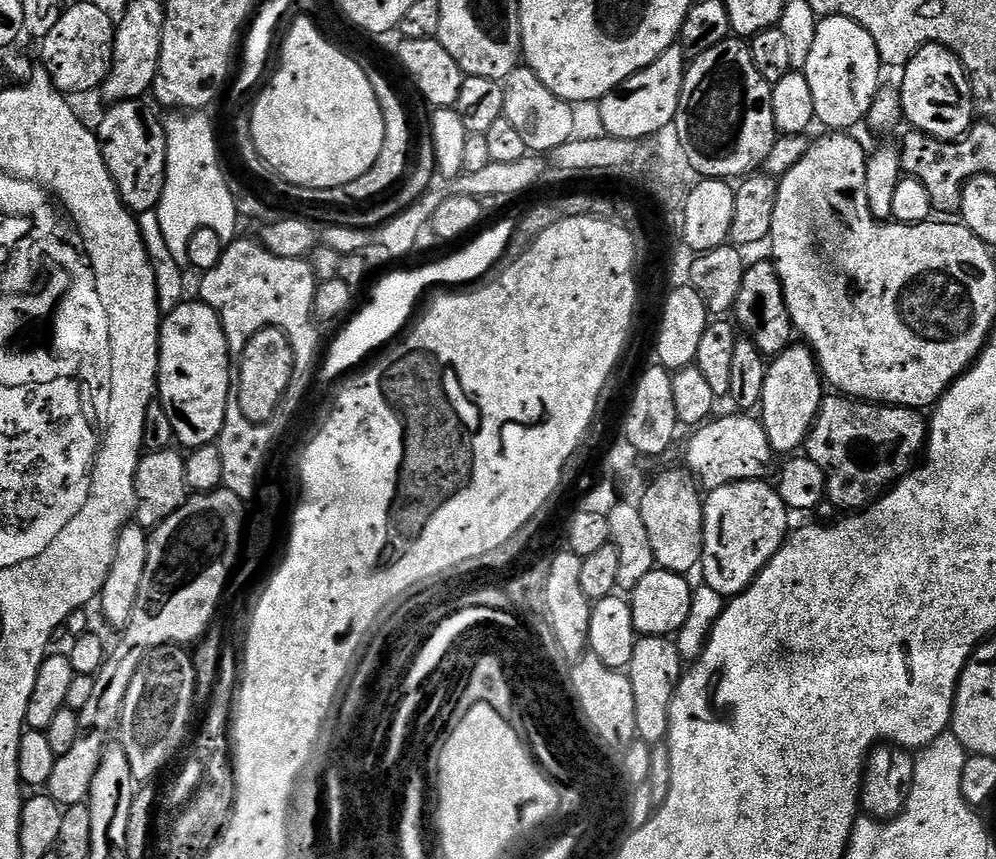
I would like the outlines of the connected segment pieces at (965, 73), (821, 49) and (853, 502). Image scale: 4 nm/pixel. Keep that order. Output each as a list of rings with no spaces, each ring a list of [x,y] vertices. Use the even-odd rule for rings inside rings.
[[[927,44],[918,49],[910,58],[910,62],[902,69],[904,77],[898,81],[900,101],[904,111],[904,120],[915,131],[925,132],[933,136],[935,140],[960,140],[965,136],[974,123],[974,87],[970,79],[970,73],[961,60],[946,46],[941,44]]]
[[[826,16],[817,23],[814,34],[814,46],[810,50],[810,58],[806,58],[806,66],[802,70],[806,82],[810,82],[810,94],[814,94],[814,110],[816,120],[824,123],[828,130],[852,130],[856,123],[867,117],[870,106],[877,92],[882,87],[880,71],[882,65],[878,46],[874,46],[874,38],[866,34],[858,22],[845,16]]]
[[[843,394],[825,395],[808,432],[806,455],[822,469],[822,474],[826,474],[826,499],[839,510],[859,510],[868,507],[873,500],[880,499],[887,489],[913,467],[914,461],[925,451],[928,420],[924,415],[923,411],[902,408],[899,404],[874,404]]]

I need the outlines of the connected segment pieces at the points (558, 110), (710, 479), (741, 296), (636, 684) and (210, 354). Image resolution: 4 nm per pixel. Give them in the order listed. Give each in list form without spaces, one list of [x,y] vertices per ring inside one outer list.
[[[517,66],[502,83],[506,94],[503,116],[514,125],[514,130],[518,130],[519,136],[526,141],[529,153],[549,154],[556,147],[572,139],[574,134],[574,126],[570,122],[570,117],[574,115],[572,105],[567,100],[558,98],[554,90],[547,88],[542,78],[538,78],[538,74],[534,74],[532,68]]]
[[[752,414],[734,415],[736,416],[724,416],[721,420],[709,419],[699,425],[693,431],[696,433],[688,440],[688,465],[686,468],[701,489],[721,488],[727,484],[742,482],[743,480],[764,480],[767,477],[767,472],[772,468],[774,453],[760,420]]]
[[[765,258],[765,260],[758,261],[757,264],[749,263],[745,267],[742,287],[738,289],[734,320],[751,337],[753,343],[757,346],[757,350],[765,358],[773,358],[779,355],[793,343],[794,329],[790,310],[786,310],[784,287],[780,281],[776,265],[771,259]]]
[[[646,636],[637,639],[634,658],[629,662],[626,671],[634,690],[637,737],[651,746],[667,741],[670,706],[682,675],[682,661],[675,643],[663,636]]]
[[[199,298],[185,299],[173,312],[163,317],[160,325],[158,402],[170,417],[170,426],[174,426],[177,445],[185,444],[185,449],[191,450],[219,441],[231,385],[232,363],[228,357],[228,339],[218,314]]]

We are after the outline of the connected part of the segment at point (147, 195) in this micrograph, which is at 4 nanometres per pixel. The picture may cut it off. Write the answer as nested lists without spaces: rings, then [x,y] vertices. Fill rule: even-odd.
[[[143,99],[113,103],[98,127],[102,158],[118,186],[122,202],[133,214],[156,210],[166,182],[165,121],[159,120],[144,103]]]

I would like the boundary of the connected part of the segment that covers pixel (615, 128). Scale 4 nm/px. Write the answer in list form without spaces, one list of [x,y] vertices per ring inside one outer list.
[[[667,48],[657,60],[650,62],[638,74],[626,78],[610,94],[599,100],[602,110],[602,126],[605,137],[644,142],[647,136],[656,138],[664,127],[673,127],[678,114],[678,102],[682,98],[686,53],[683,48]]]

